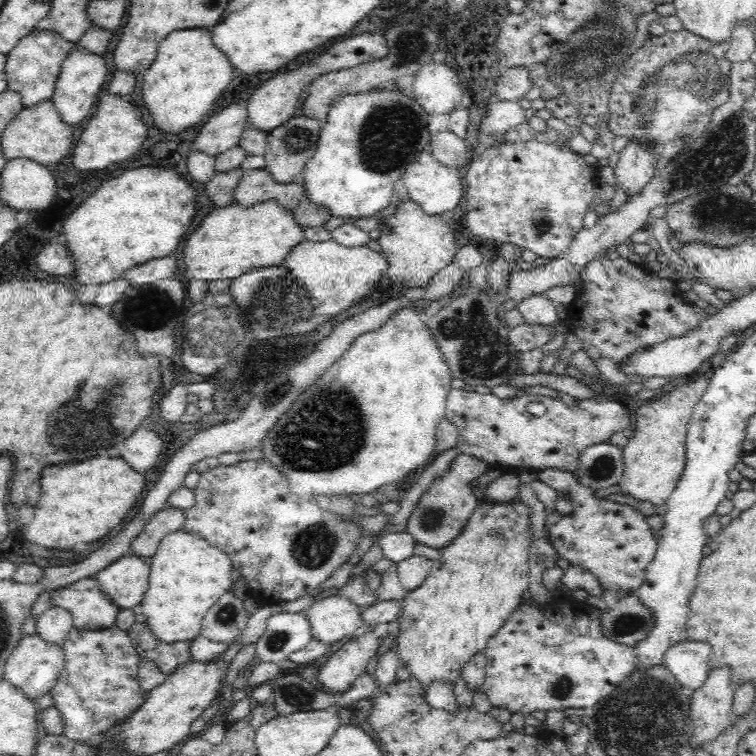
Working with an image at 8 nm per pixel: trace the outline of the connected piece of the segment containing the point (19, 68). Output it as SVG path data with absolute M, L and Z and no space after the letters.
M34 29L29 32L8 55L6 75L8 89L18 92L24 107L30 108L41 100L52 99L56 92L58 78L68 54L74 44L54 31Z

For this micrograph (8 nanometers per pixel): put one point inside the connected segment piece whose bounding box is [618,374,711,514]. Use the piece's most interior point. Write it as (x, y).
(655, 457)

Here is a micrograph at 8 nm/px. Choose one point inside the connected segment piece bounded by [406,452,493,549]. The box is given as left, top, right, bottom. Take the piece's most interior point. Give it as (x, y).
(439, 515)

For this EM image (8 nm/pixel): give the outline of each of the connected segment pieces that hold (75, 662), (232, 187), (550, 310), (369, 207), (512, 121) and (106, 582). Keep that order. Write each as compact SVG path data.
M116 626L108 629L73 627L62 643L66 663L50 693L64 723L63 735L83 743L126 719L146 700L146 695L139 692L137 679L140 657L127 633Z
M242 167L222 172L216 171L216 174L206 182L207 196L214 201L216 207L225 207L234 202L234 193L244 173Z
M530 293L516 304L527 324L552 325L557 320L558 304L544 293Z
M385 86L378 89L369 89L364 92L344 93L342 96L339 96L338 100L336 100L336 102L330 106L330 110L328 110L326 123L321 125L319 130L315 151L306 161L304 170L299 177L307 189L306 196L310 197L314 203L328 207L328 211L332 213L332 216L356 217L371 215L388 206L388 203L392 200L392 196L394 196L394 186L398 180L402 179L402 176L404 172L406 172L406 168L408 168L409 164L412 164L412 161L415 161L417 156L420 156L421 152L431 152L431 135L429 132L430 115L427 114L427 110L425 110L425 108L423 108L423 106L414 99L415 96L412 91L405 91L400 88L387 90Z
M492 100L488 104L486 118L480 121L477 148L488 149L494 133L505 133L506 130L523 124L527 120L528 110L522 108L519 100Z
M129 553L114 561L100 573L96 581L119 610L138 608L149 588L149 561Z

